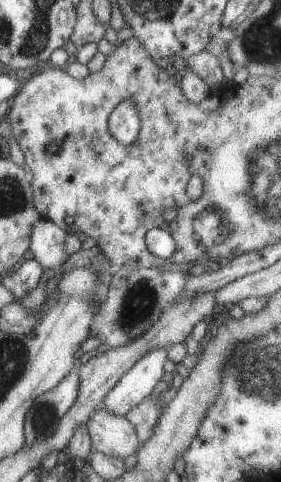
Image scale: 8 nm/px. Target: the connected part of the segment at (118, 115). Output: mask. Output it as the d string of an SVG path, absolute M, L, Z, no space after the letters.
M124 99L123 102L117 103L109 113L107 124L113 140L125 146L133 145L140 129L137 109L133 101Z

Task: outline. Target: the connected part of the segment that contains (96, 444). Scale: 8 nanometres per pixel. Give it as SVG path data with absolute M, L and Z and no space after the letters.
M97 407L84 423L90 436L91 448L123 460L138 448L134 428L123 416L115 416Z

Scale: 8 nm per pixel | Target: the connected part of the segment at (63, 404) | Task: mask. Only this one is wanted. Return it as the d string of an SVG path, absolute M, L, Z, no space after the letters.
M67 373L53 388L40 394L24 416L24 443L29 449L37 441L46 441L57 430L59 419L73 404L79 392L78 375Z

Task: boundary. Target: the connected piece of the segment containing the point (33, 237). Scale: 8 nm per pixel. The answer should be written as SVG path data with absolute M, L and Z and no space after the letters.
M41 218L32 226L28 249L46 271L58 272L66 261L65 237L66 233L47 219Z

